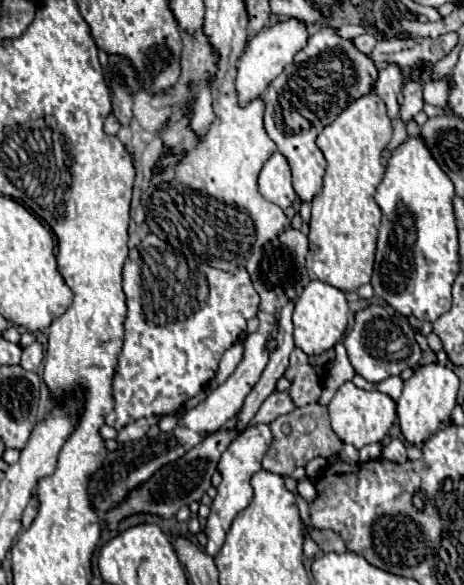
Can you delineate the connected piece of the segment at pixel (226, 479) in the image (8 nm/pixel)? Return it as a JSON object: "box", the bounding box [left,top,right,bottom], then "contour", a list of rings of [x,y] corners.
{"box":[206,425,272,555],"contour":[[[250,425],[246,427],[230,445],[228,449],[222,453],[222,459],[218,463],[218,471],[222,475],[222,483],[218,485],[218,495],[212,501],[210,507],[210,517],[208,517],[208,525],[206,525],[206,535],[208,535],[208,545],[206,545],[206,553],[208,555],[216,555],[218,549],[224,543],[226,531],[232,523],[232,519],[250,505],[252,501],[252,487],[250,487],[250,479],[256,471],[262,469],[262,459],[266,455],[266,451],[272,447],[272,431],[270,425]]]}

